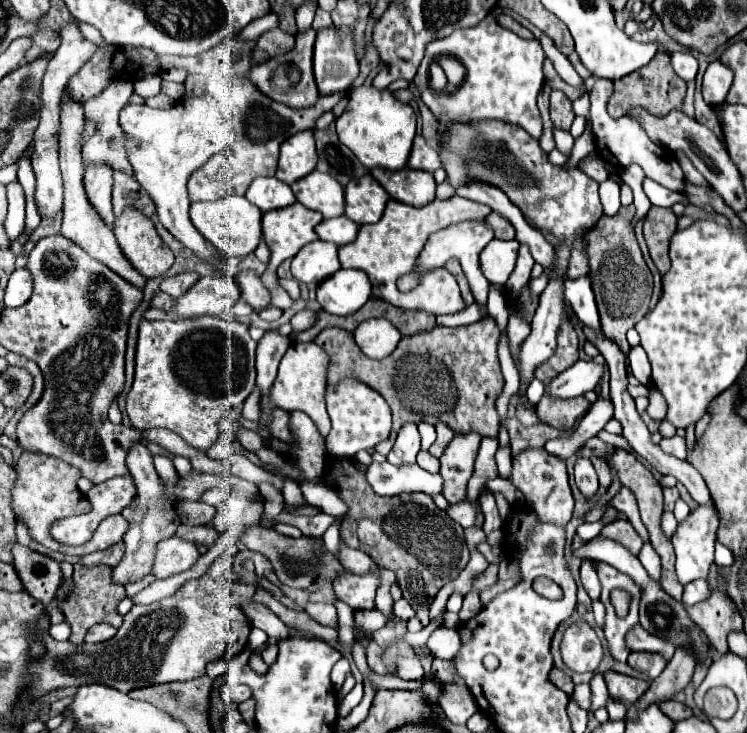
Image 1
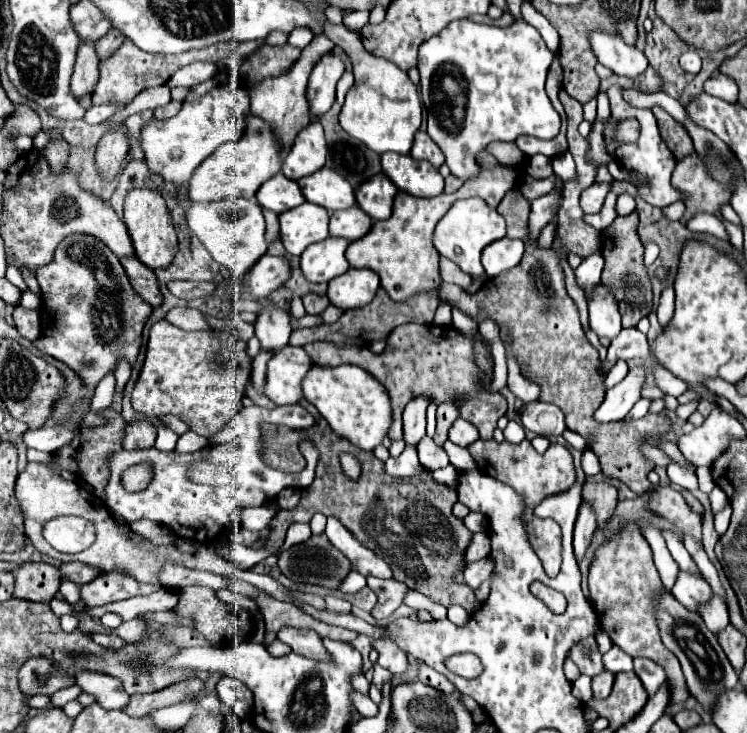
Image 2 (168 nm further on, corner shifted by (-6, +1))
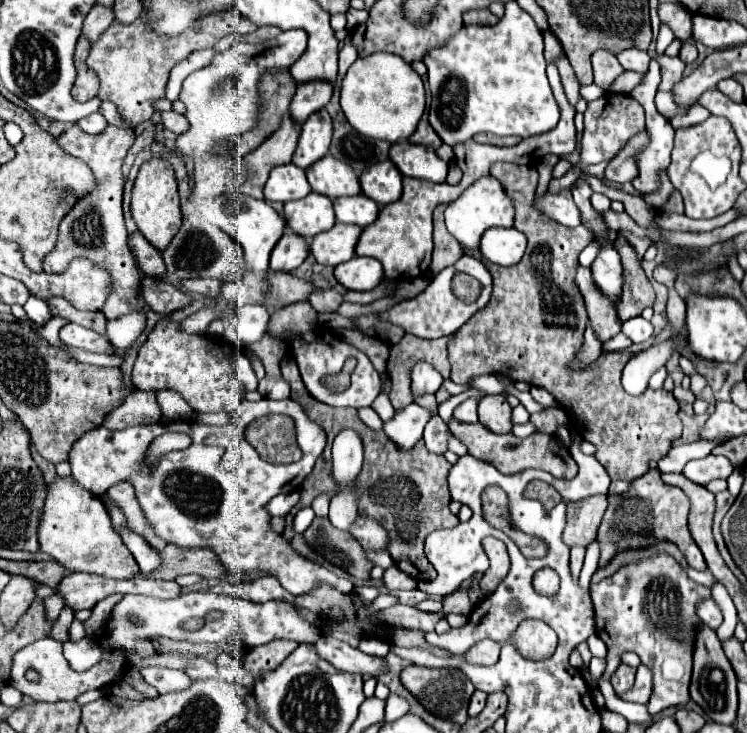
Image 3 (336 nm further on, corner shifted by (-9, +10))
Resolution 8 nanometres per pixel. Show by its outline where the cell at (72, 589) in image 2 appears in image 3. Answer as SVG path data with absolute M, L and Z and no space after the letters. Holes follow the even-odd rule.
M65 606L58 617L56 624L53 626L49 637L54 638L55 640L60 640L61 642L68 640L69 628L73 619L74 613L72 609Z

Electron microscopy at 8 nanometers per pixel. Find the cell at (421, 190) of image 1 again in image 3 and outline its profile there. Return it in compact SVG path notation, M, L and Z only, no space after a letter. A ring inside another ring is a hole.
M398 142L390 146L390 160L396 168L410 178L420 178L428 182L444 182L448 174L448 164L436 156L428 146L418 146L410 142Z

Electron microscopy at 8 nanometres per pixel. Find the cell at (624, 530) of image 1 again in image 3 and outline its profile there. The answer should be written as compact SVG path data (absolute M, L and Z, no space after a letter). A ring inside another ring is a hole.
M658 552L650 558L630 562L612 576L590 584L590 596L596 612L596 634L607 646L608 663L600 678L610 678L620 664L622 652L630 650L636 652L642 664L650 666L654 674L654 694L648 702L648 712L652 716L668 706L686 704L690 700L688 686L694 648L690 626L694 626L694 618L698 618L698 598L710 596L710 588L690 582L670 554Z

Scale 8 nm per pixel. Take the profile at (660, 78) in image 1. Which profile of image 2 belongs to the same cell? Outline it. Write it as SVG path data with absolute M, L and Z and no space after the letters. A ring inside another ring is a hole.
M653 107L653 113L657 115L657 123L659 123L663 141L667 143L667 147L671 149L671 153L673 153L677 159L689 155L693 143L691 143L691 137L687 135L687 131L683 129L683 125L679 125L675 119L671 119L669 113L665 113L665 111L659 109L659 107Z

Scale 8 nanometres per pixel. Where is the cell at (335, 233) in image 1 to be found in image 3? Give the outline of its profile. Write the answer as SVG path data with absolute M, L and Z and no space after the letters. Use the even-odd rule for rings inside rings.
M356 194L350 198L334 198L332 202L338 222L356 224L360 228L372 224L380 212L380 206L376 202L370 202L370 198L366 198L364 194Z

